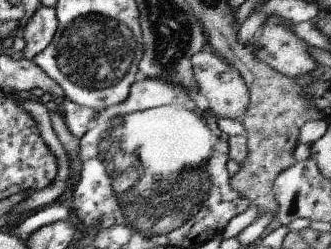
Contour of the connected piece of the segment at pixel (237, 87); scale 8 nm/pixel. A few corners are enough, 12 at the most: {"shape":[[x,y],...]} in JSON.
{"shape":[[214,53],[190,57],[198,93],[215,117],[240,120],[249,95]]}

